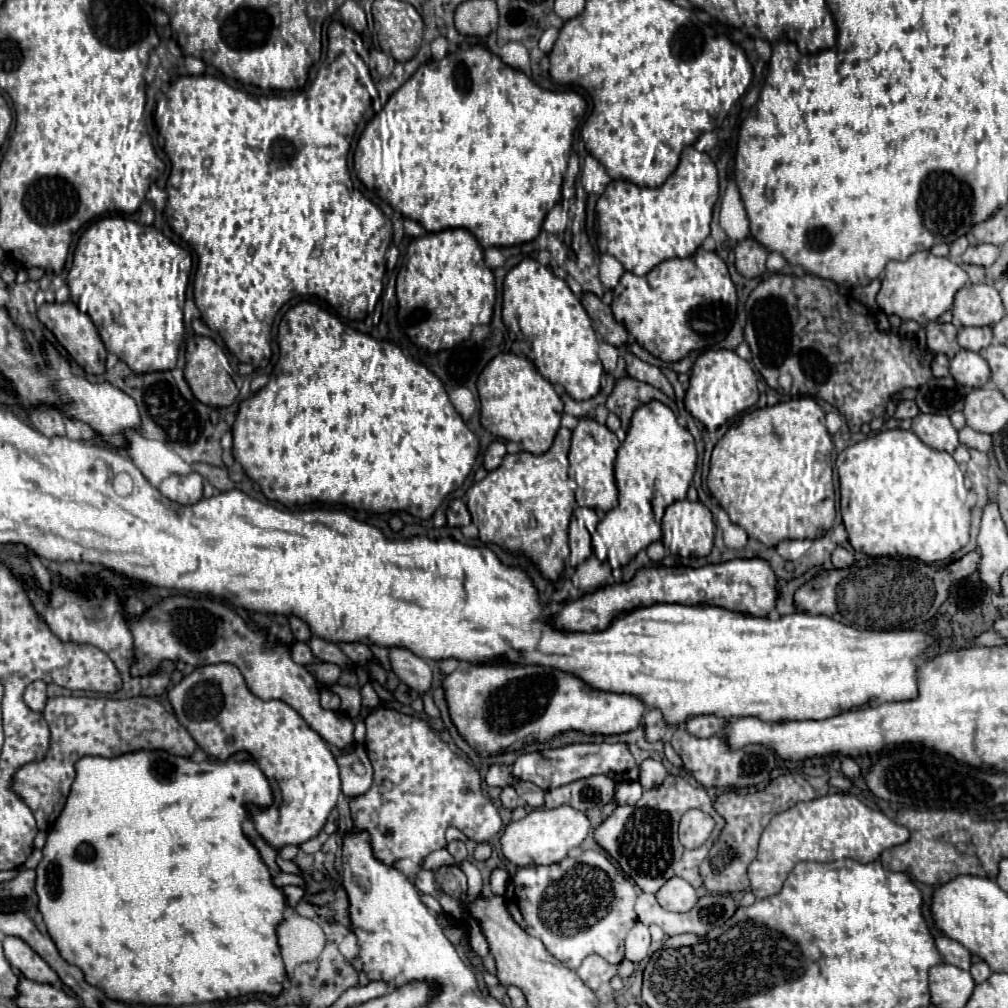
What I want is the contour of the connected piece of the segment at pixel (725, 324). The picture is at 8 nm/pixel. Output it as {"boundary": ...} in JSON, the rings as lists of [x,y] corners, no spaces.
{"boundary":[[[699,247],[693,255],[685,259],[667,259],[643,277],[625,271],[619,285],[613,289],[613,295],[615,297],[611,309],[615,319],[627,327],[627,331],[637,339],[643,349],[647,349],[653,357],[659,357],[661,361],[669,363],[683,359],[695,349],[711,349],[713,345],[723,341],[733,327],[737,309],[737,291],[729,277],[725,261],[717,253],[705,251],[703,247]]]}

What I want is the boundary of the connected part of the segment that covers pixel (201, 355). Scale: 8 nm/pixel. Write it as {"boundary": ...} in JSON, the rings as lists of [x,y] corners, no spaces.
{"boundary":[[[199,335],[191,337],[187,343],[185,361],[187,361],[185,379],[199,401],[211,407],[225,407],[235,401],[235,397],[239,395],[239,389],[229,372],[225,371],[225,368],[231,368],[231,365],[222,348],[213,339],[199,337]]]}

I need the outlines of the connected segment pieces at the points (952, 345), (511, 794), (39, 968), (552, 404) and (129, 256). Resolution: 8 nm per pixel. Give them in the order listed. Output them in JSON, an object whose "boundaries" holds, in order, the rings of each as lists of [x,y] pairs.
{"boundaries":[[[[929,321],[925,333],[927,333],[927,347],[933,353],[953,355],[957,351],[957,327],[953,323]]],[[[503,787],[499,799],[501,799],[501,807],[505,809],[515,809],[519,805],[519,795],[513,787]]],[[[5,937],[3,949],[5,949],[5,957],[23,977],[49,985],[59,979],[57,973],[19,937]]],[[[499,353],[479,375],[477,393],[481,401],[481,425],[489,433],[513,441],[521,451],[533,455],[541,455],[551,447],[561,423],[563,403],[553,385],[539,375],[529,359],[513,353]]],[[[103,217],[81,235],[73,253],[73,265],[67,275],[67,285],[71,289],[71,301],[83,303],[81,307],[97,327],[105,349],[125,361],[131,371],[153,373],[175,369],[177,365],[179,345],[185,337],[183,303],[189,283],[189,271],[191,253],[171,243],[155,227],[139,225],[123,217]]]]}

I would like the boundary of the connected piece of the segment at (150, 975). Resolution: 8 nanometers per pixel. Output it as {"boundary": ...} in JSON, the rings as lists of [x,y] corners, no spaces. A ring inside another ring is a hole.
{"boundary":[[[155,749],[155,751],[131,751],[131,753],[123,753],[123,755],[109,757],[109,759],[107,757],[81,757],[75,763],[75,781],[71,785],[71,793],[67,797],[67,803],[65,803],[59,819],[55,821],[55,825],[49,831],[47,843],[43,847],[43,859],[37,865],[37,869],[35,869],[37,871],[35,891],[37,891],[37,897],[39,897],[39,911],[43,915],[43,921],[47,925],[47,931],[49,931],[51,939],[55,941],[61,957],[67,963],[79,967],[85,973],[85,981],[89,985],[101,989],[109,999],[123,1001],[123,1003],[131,1003],[131,1005],[171,1005],[171,1007],[183,1007],[183,1005],[193,1005],[193,1003],[211,1003],[211,1001],[235,999],[235,997],[241,997],[241,995],[247,995],[247,993],[267,993],[271,997],[277,997],[281,993],[283,981],[287,977],[285,965],[283,965],[283,959],[281,959],[281,951],[279,951],[279,943],[277,943],[277,927],[283,923],[283,913],[287,909],[287,897],[283,895],[283,889],[273,883],[273,877],[269,873],[269,867],[263,863],[257,847],[243,833],[243,821],[249,817],[249,809],[247,809],[249,803],[253,803],[253,807],[267,809],[273,803],[273,791],[271,791],[271,785],[269,785],[267,777],[259,769],[257,761],[251,755],[247,755],[247,753],[235,753],[235,757],[231,761],[221,763],[221,765],[213,765],[209,761],[207,763],[193,763],[189,757],[177,757],[177,755],[171,755],[171,753],[163,751],[163,749]]]}

